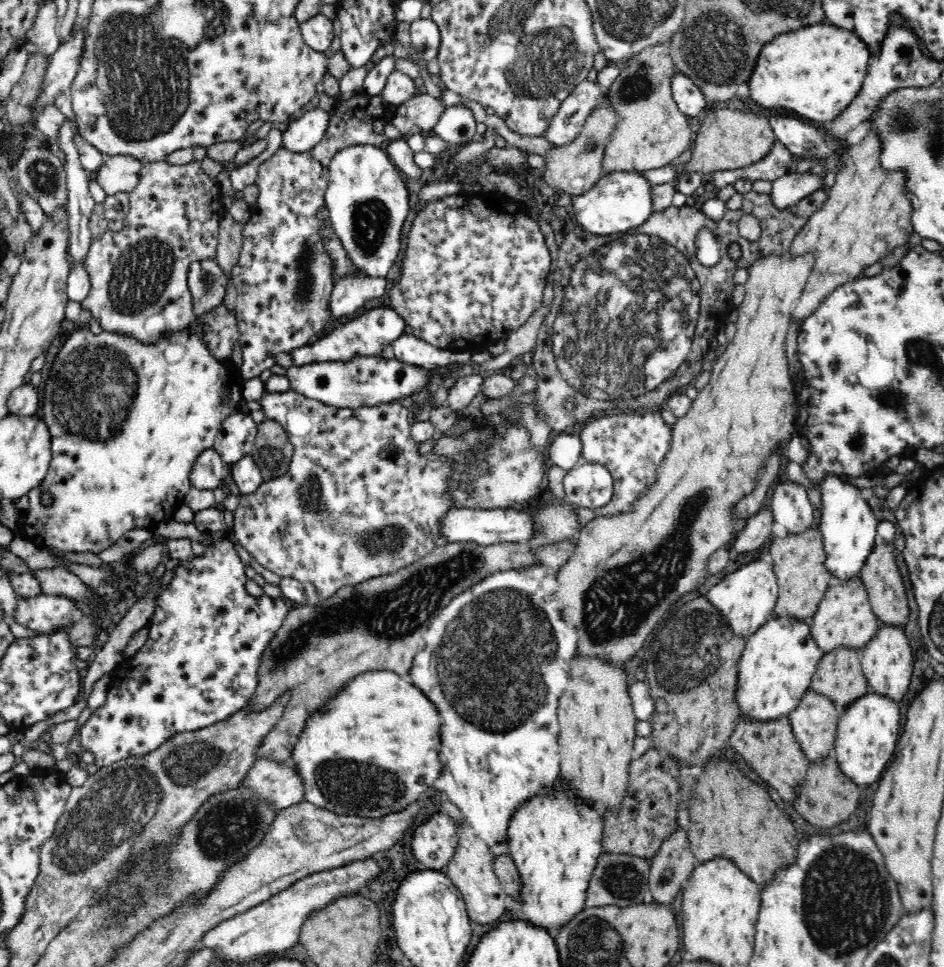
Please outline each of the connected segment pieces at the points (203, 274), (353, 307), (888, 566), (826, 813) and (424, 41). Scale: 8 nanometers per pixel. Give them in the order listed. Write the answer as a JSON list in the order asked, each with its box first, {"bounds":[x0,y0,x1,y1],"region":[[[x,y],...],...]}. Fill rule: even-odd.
[{"bounds":[188,261,226,316],"region":[[[217,261],[195,263],[188,272],[188,286],[193,297],[193,311],[200,316],[223,300],[226,277]]]},{"bounds":[328,276,386,329],"region":[[[354,276],[340,280],[333,286],[330,297],[329,311],[330,322],[328,329],[344,316],[354,313],[368,299],[378,299],[386,292],[385,277]]]},{"bounds":[858,540,910,627],"region":[[[877,540],[858,575],[862,579],[868,594],[869,604],[874,614],[878,617],[879,622],[898,624],[904,627],[906,622],[908,622],[910,610],[908,609],[908,601],[905,594],[906,589],[904,589],[902,575],[900,575],[896,559],[896,546],[894,543]]]},{"bounds":[792,748,860,828],"region":[[[832,748],[825,757],[809,761],[806,782],[799,786],[792,804],[811,824],[834,828],[836,824],[846,820],[856,810],[858,796],[860,796],[858,786],[855,786],[850,777],[844,774]]]},{"bounds":[407,20,440,61],"region":[[[416,20],[407,26],[414,52],[420,59],[430,61],[438,56],[440,30],[432,20]]]}]

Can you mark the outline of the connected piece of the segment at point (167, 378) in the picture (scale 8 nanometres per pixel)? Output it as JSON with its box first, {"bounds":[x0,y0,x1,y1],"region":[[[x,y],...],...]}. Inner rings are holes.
{"bounds":[18,327,245,554],"region":[[[81,327],[68,338],[63,339],[54,350],[48,366],[45,379],[45,398],[42,418],[46,419],[50,435],[52,435],[52,461],[48,475],[43,482],[27,494],[28,508],[19,514],[18,535],[49,551],[57,550],[63,554],[84,554],[92,552],[99,554],[108,546],[131,530],[146,530],[154,532],[163,523],[171,522],[172,514],[178,506],[184,504],[186,494],[191,488],[190,474],[198,456],[213,448],[216,435],[220,432],[221,424],[234,412],[239,412],[242,402],[242,381],[245,378],[239,374],[239,369],[232,361],[220,364],[205,348],[199,336],[193,332],[176,332],[168,338],[158,340],[156,344],[138,344],[133,338],[121,334],[101,332],[95,336],[89,327]]]}

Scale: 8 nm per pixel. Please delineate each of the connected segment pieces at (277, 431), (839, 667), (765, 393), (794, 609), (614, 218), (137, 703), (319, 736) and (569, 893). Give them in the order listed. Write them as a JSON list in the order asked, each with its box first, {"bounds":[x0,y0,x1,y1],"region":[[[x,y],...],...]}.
[{"bounds":[249,419,293,482],"region":[[[268,419],[257,424],[257,437],[249,456],[258,465],[264,481],[275,482],[285,476],[292,453],[293,446],[277,422]]]},{"bounds":[810,645,870,708],"region":[[[842,645],[825,652],[810,687],[832,699],[839,708],[850,705],[870,691],[861,665],[860,650]]]},{"bounds":[556,250,817,664],"region":[[[788,250],[781,253],[768,253],[768,256],[760,256],[746,268],[748,278],[744,282],[745,295],[742,302],[736,306],[738,311],[738,319],[735,323],[736,334],[732,341],[727,343],[723,352],[709,366],[712,374],[709,383],[703,389],[698,390],[698,396],[691,404],[690,410],[672,425],[670,452],[666,454],[666,461],[660,465],[657,483],[640,501],[637,501],[636,505],[632,506],[632,512],[626,512],[626,514],[620,514],[620,516],[594,518],[585,528],[579,530],[577,534],[579,538],[578,548],[574,548],[574,554],[557,571],[556,577],[560,580],[558,582],[560,596],[564,598],[564,602],[568,606],[566,612],[572,616],[572,622],[576,624],[576,628],[580,632],[580,642],[578,642],[577,650],[584,653],[584,655],[598,655],[602,659],[616,661],[616,663],[620,664],[623,664],[627,658],[634,656],[636,651],[640,650],[642,644],[648,640],[648,636],[655,632],[654,628],[658,627],[658,622],[668,618],[671,612],[670,606],[675,604],[676,600],[686,592],[691,592],[691,590],[704,582],[705,562],[709,556],[720,548],[730,547],[734,541],[741,523],[731,518],[729,510],[740,498],[748,496],[752,492],[752,488],[756,486],[758,472],[762,468],[762,460],[772,453],[773,448],[776,448],[776,444],[780,440],[783,442],[784,438],[786,439],[792,431],[796,431],[797,400],[788,368],[786,334],[788,334],[788,328],[790,328],[790,322],[792,322],[794,306],[800,296],[802,296],[806,282],[808,282],[809,276],[816,265],[816,260],[817,254],[814,251],[800,253],[800,256],[791,256],[790,250]]]},{"bounds":[769,520,835,621],"region":[[[818,520],[816,524],[810,524],[810,527],[812,528],[806,528],[800,534],[788,533],[784,538],[776,536],[769,546],[774,573],[778,577],[779,596],[773,610],[778,616],[792,615],[809,621],[818,609],[828,587],[835,580],[826,567],[826,549],[824,549]]]},{"bounds":[570,170,655,239],"region":[[[621,170],[602,173],[596,184],[584,194],[572,196],[570,210],[574,212],[576,223],[589,233],[605,239],[608,235],[624,232],[640,226],[654,212],[652,188],[655,184],[646,179],[644,171]]]},{"bounds":[80,533,289,767],"region":[[[224,533],[214,535],[213,541],[205,545],[205,549],[200,555],[193,555],[189,559],[182,561],[179,565],[174,567],[171,581],[166,585],[166,588],[158,598],[156,610],[150,618],[148,629],[150,629],[150,636],[146,640],[146,644],[142,646],[140,652],[134,657],[124,658],[116,668],[109,673],[108,694],[104,705],[96,709],[82,725],[80,731],[80,743],[83,748],[88,748],[94,753],[95,762],[98,767],[110,766],[117,760],[122,760],[131,756],[145,755],[152,752],[174,736],[183,734],[184,732],[192,732],[193,730],[200,730],[201,728],[208,728],[218,722],[229,719],[234,713],[242,710],[246,701],[253,695],[254,689],[257,686],[257,666],[261,659],[262,651],[265,650],[274,632],[285,619],[286,613],[289,611],[286,602],[281,598],[273,600],[264,594],[253,595],[245,591],[246,576],[244,575],[246,566],[242,563],[238,551],[236,551],[236,544],[232,542]]]},{"bounds":[291,671,440,818],"region":[[[370,671],[363,672],[353,676],[346,681],[339,689],[336,689],[318,708],[310,712],[306,717],[300,734],[300,738],[294,744],[291,750],[291,764],[293,770],[302,781],[304,787],[303,800],[342,816],[360,816],[364,818],[380,818],[390,813],[405,809],[408,805],[417,802],[422,796],[430,791],[428,786],[432,786],[439,777],[440,764],[438,760],[437,744],[438,742],[439,718],[436,714],[436,707],[424,698],[420,690],[416,690],[413,684],[410,684],[405,676],[394,674],[390,671]]]},{"bounds":[506,773,603,928],"region":[[[560,773],[543,795],[523,800],[510,815],[506,842],[522,877],[523,911],[516,919],[550,928],[561,927],[582,910],[593,868],[603,850],[603,817],[568,787]]]}]

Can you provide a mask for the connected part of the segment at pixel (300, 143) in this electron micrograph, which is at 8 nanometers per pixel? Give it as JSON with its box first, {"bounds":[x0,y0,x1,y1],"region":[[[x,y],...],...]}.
{"bounds":[279,107,330,154],"region":[[[320,107],[310,111],[306,109],[306,113],[300,119],[282,127],[279,148],[292,154],[309,152],[328,130],[329,120],[330,114]]]}

